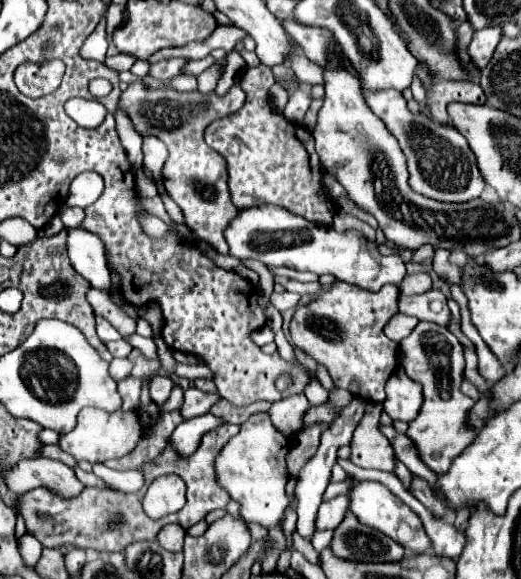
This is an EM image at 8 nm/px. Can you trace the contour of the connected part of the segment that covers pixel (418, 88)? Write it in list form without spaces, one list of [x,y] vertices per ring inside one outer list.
[[[415,75],[413,77],[413,83],[411,83],[411,91],[413,91],[413,97],[419,101],[419,105],[423,107],[423,113],[427,113],[429,115],[429,109],[425,107],[425,93],[427,93],[427,89],[425,89],[425,85],[421,83],[421,79]]]

